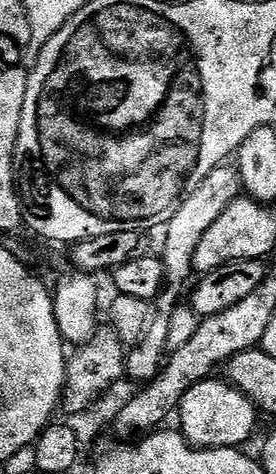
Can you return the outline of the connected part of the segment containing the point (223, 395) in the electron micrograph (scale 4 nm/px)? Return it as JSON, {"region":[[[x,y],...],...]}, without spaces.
{"region":[[[216,379],[202,380],[185,394],[176,412],[177,418],[182,419],[180,431],[195,448],[238,448],[253,434],[260,412],[245,393],[225,379]]]}

